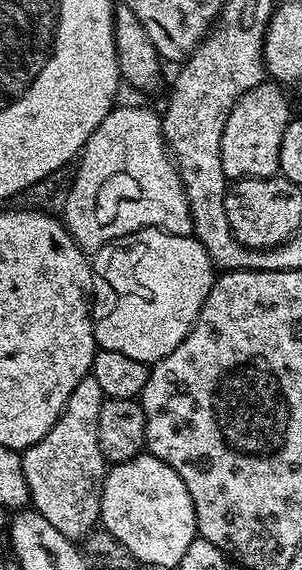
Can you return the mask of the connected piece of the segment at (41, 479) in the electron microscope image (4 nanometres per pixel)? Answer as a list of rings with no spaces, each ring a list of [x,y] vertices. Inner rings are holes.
[[[91,374],[74,386],[74,394],[54,427],[34,446],[23,449],[22,470],[26,474],[30,504],[66,539],[83,541],[100,524],[100,499],[104,489],[106,461],[100,449],[98,418],[106,397]]]

